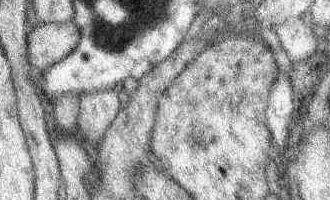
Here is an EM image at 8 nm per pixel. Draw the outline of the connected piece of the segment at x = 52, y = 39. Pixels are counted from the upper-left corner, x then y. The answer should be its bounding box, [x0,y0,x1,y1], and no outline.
[25,19,78,72]

